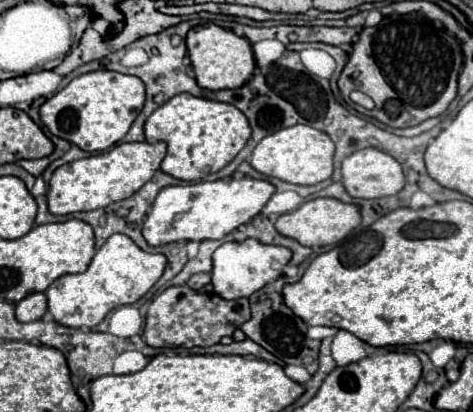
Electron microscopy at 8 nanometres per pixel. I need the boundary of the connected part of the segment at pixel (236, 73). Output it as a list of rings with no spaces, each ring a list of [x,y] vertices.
[[[203,24],[203,26],[191,28],[185,36],[185,44],[187,44],[191,68],[195,72],[195,80],[201,88],[207,88],[207,90],[239,88],[239,84],[245,84],[255,70],[251,42],[217,24]]]

